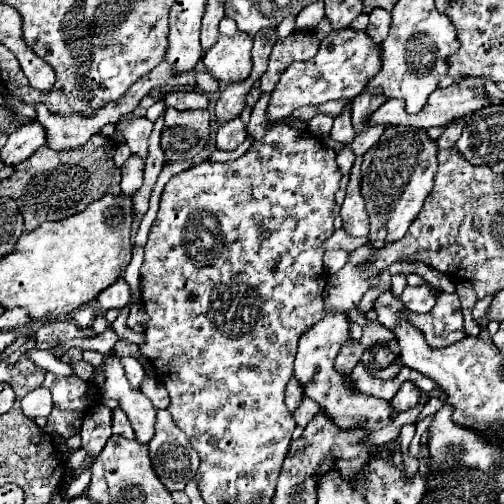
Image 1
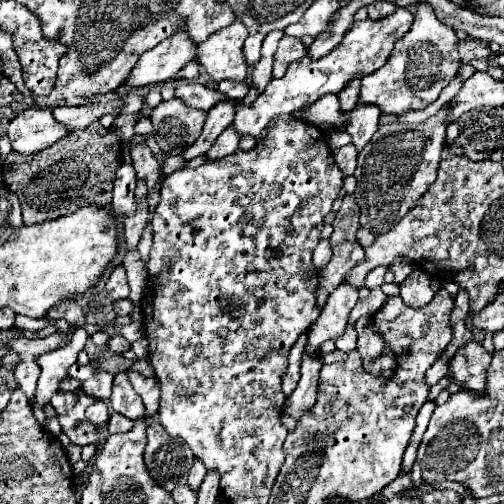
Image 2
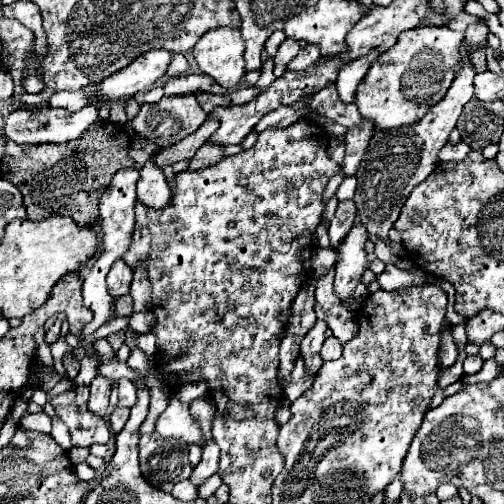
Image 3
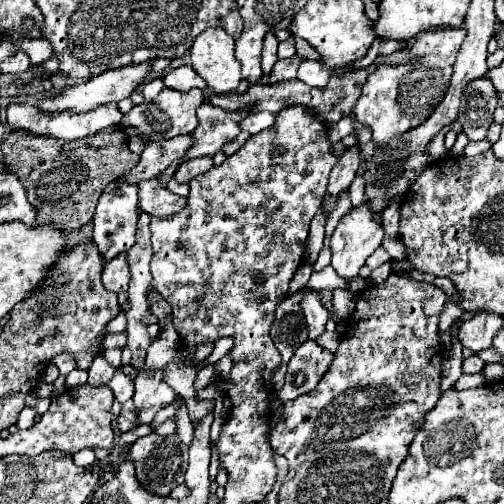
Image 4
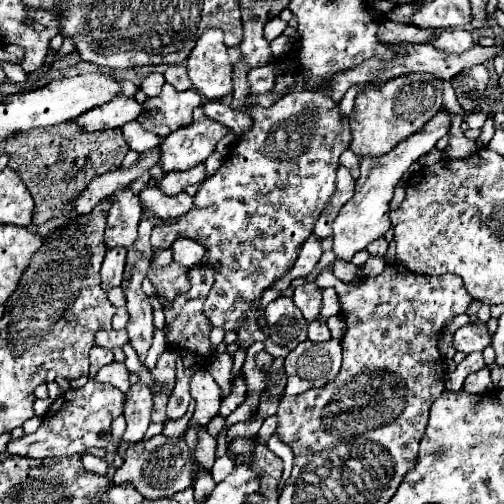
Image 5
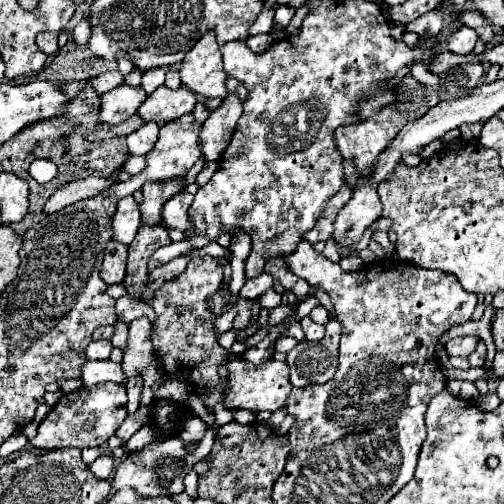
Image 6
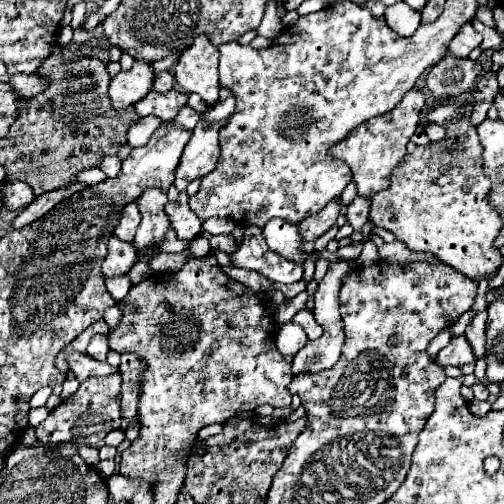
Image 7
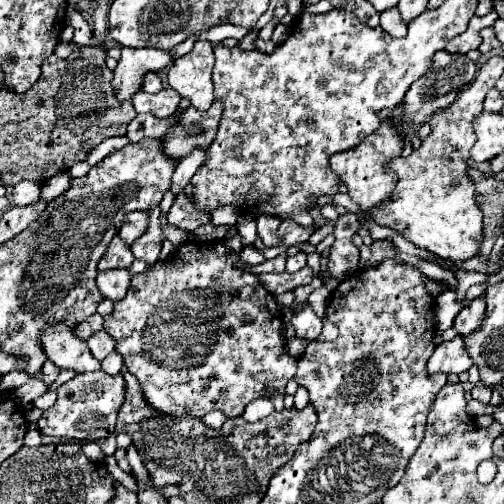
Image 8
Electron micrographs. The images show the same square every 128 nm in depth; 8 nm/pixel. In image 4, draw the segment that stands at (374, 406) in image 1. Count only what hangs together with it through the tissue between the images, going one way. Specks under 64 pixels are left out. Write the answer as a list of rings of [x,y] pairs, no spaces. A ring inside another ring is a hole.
[[[364,202],[360,208],[350,210],[340,224],[336,226],[334,234],[332,234],[332,268],[336,270],[336,274],[344,280],[356,278],[360,274],[360,268],[366,264],[366,258],[380,246],[384,238],[384,228],[382,228],[382,220],[376,218],[376,214],[368,208],[368,204]]]

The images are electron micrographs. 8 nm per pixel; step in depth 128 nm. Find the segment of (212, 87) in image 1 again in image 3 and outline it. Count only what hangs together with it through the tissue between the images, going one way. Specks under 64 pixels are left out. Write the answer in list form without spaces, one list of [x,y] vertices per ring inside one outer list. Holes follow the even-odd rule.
[[[174,54],[174,60],[172,60],[172,64],[170,64],[168,72],[166,72],[166,80],[168,80],[170,76],[180,76],[180,74],[186,74],[186,70],[188,70],[188,68],[190,68],[190,66],[188,66],[186,56],[184,56],[184,54]]]

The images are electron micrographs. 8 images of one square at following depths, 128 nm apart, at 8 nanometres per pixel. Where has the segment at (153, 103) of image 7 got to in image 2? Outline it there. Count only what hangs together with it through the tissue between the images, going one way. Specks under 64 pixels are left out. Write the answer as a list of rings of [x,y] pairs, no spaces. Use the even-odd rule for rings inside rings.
[[[182,100],[160,102],[152,110],[152,126],[156,134],[156,142],[166,154],[180,156],[186,146],[192,146],[204,126],[206,112],[186,106]]]

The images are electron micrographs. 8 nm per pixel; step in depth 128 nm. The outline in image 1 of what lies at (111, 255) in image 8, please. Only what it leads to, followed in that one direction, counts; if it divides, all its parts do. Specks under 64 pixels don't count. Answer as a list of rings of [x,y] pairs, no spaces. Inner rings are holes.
[[[120,278],[116,284],[112,284],[110,288],[106,288],[98,298],[98,306],[102,310],[112,310],[112,308],[124,308],[130,300],[130,288],[128,284]]]

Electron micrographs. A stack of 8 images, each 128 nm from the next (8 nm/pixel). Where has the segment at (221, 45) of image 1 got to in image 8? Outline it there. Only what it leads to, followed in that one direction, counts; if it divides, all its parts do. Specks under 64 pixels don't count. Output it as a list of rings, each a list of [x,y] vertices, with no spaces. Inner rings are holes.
[[[198,40],[190,54],[178,58],[168,70],[168,84],[182,96],[190,98],[196,110],[208,110],[214,102],[212,84],[214,52],[212,44]]]

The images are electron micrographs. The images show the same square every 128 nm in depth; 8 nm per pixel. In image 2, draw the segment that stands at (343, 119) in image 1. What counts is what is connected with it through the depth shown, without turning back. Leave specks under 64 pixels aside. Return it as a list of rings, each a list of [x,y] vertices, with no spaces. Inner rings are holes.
[[[352,80],[340,94],[338,94],[338,100],[340,100],[340,112],[350,112],[356,102],[358,102],[358,92],[360,92],[360,80]]]

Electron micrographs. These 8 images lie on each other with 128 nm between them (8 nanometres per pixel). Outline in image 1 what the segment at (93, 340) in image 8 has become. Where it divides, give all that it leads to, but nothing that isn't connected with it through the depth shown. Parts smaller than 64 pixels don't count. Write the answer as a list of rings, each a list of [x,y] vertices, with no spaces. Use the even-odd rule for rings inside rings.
[[[96,406],[84,416],[84,426],[80,430],[82,448],[92,460],[98,458],[104,444],[112,436],[112,410],[108,406]]]

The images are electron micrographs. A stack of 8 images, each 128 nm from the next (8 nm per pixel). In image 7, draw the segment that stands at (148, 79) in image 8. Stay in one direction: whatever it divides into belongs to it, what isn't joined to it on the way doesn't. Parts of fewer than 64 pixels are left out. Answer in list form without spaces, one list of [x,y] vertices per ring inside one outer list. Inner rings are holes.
[[[162,72],[156,80],[154,80],[154,90],[156,92],[170,92],[172,88],[176,88],[176,80],[172,72]]]

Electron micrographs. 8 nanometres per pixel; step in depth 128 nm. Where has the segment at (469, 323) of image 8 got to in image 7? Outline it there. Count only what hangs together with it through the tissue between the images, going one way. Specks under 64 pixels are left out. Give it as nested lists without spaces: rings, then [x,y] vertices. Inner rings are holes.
[[[487,310],[478,312],[472,322],[466,328],[466,338],[473,349],[477,359],[483,358],[486,354],[486,324],[487,324]]]

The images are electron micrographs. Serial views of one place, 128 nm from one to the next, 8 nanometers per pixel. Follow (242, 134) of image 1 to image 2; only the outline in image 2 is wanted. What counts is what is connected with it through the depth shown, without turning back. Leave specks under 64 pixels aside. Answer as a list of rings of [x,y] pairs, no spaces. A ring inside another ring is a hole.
[[[226,128],[218,140],[212,144],[212,148],[208,150],[208,160],[220,160],[224,156],[230,156],[238,150],[238,142],[240,142],[240,136],[236,136],[236,130],[234,128]]]

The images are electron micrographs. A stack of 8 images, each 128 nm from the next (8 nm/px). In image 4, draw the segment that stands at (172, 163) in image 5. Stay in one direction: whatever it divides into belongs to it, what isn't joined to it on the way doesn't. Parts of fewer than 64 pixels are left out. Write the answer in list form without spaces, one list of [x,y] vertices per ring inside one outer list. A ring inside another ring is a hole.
[[[202,104],[198,108],[198,128],[192,132],[194,146],[186,152],[184,160],[198,156],[214,156],[226,142],[232,142],[240,132],[240,120],[248,116],[250,110],[228,112],[212,104]]]

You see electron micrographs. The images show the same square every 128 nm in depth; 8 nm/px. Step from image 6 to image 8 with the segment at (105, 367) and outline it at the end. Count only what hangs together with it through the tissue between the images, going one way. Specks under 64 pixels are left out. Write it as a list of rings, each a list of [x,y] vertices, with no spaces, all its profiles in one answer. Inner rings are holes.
[[[58,324],[56,328],[46,328],[46,332],[40,334],[40,342],[46,356],[58,368],[68,368],[78,374],[100,370],[100,362],[90,354],[86,342],[78,340],[74,336],[74,330],[64,324]]]

